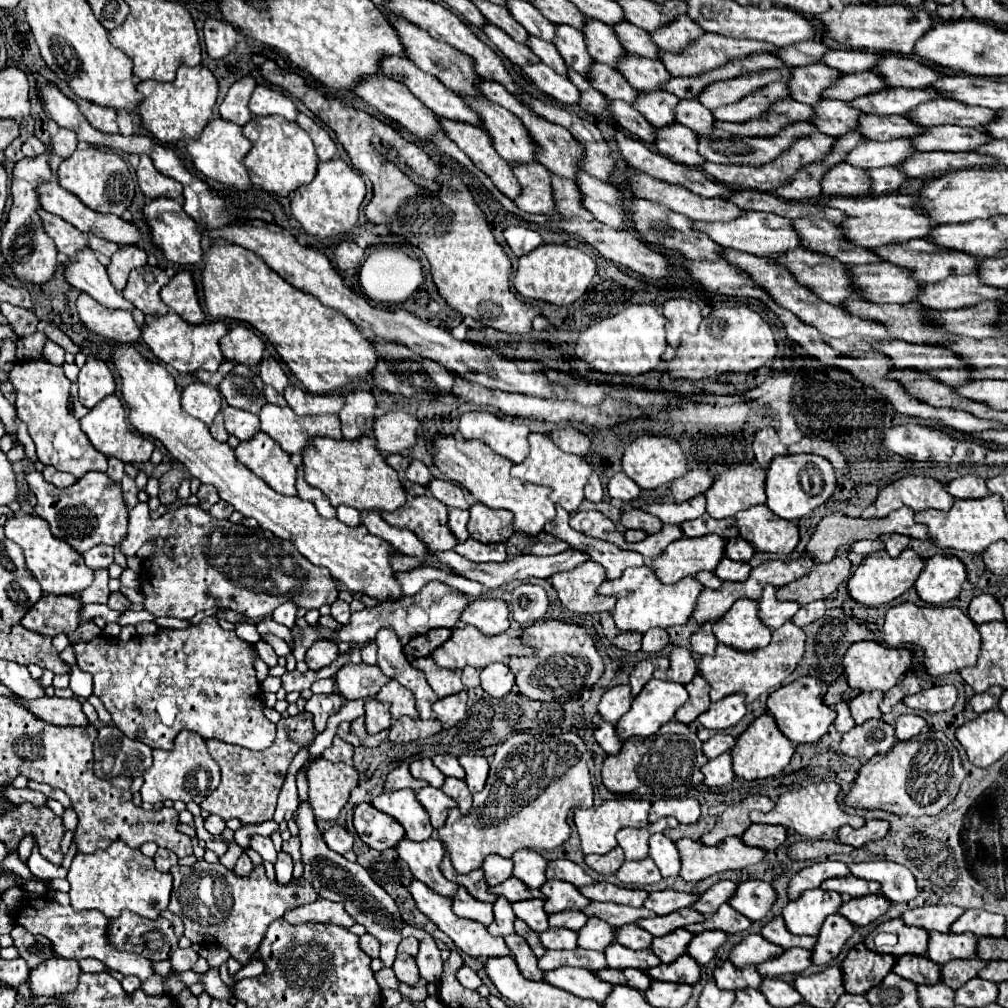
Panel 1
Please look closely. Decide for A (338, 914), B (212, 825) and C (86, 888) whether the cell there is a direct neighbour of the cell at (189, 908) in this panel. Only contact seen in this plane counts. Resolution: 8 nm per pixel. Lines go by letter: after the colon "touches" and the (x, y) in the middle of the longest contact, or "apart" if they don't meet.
A: touches (298, 906)
B: apart
C: touches (171, 889)

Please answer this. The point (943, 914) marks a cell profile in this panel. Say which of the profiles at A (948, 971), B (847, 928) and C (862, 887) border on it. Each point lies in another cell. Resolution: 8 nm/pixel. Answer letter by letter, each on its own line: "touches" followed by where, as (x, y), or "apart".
A: apart
B: apart
C: apart

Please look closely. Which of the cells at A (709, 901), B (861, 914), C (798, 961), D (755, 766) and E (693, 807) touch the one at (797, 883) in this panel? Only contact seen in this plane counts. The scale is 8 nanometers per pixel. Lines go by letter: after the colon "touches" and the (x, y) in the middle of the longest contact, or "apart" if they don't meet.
A: apart
B: apart
C: apart
D: apart
E: apart

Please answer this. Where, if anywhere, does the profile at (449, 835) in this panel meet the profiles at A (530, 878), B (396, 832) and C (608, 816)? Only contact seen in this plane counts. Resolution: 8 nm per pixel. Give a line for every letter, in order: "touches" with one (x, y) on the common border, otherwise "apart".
A: touches (526, 849)
B: apart
C: touches (583, 807)

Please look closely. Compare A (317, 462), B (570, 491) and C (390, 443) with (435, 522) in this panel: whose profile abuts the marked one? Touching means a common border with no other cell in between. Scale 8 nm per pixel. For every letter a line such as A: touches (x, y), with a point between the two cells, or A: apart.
A: touches (396, 508)
B: apart
C: apart

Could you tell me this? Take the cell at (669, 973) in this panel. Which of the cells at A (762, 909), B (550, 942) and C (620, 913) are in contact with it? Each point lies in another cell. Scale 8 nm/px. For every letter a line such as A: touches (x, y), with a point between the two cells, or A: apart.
A: apart
B: apart
C: apart

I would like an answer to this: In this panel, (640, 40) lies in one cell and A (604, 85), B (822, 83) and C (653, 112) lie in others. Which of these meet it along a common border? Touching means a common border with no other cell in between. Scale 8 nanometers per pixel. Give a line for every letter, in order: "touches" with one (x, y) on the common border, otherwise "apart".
A: apart
B: apart
C: apart

